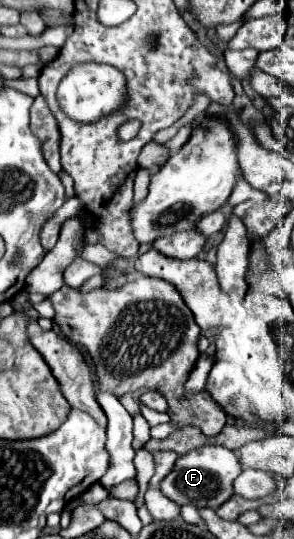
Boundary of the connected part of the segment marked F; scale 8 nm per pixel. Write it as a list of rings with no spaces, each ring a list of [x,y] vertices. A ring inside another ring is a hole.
[[[203,445],[179,457],[173,469],[161,479],[159,489],[163,495],[167,495],[179,505],[195,505],[197,509],[203,509],[203,507],[217,509],[227,499],[233,497],[233,479],[239,473],[241,473],[239,457],[233,451],[219,445]]]

